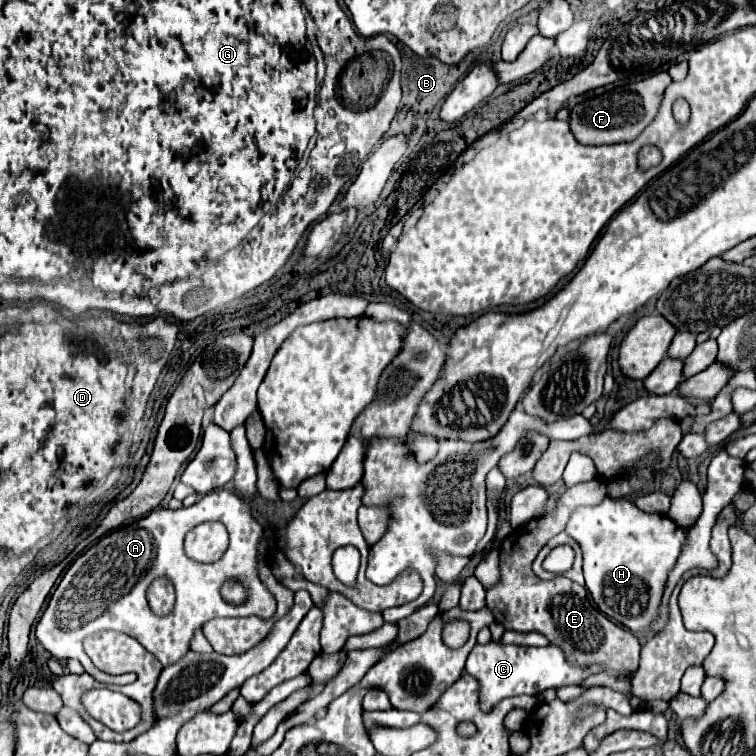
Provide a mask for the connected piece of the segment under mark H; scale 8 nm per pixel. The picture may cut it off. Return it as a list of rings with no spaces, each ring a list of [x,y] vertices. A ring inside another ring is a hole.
[[[603,499],[599,505],[593,507],[579,507],[569,519],[565,529],[583,549],[583,571],[587,589],[597,603],[597,607],[615,623],[623,625],[625,629],[637,633],[649,629],[649,623],[657,619],[663,587],[667,573],[671,571],[673,563],[677,563],[677,555],[687,535],[687,527],[679,527],[673,519],[659,513],[645,513],[637,509],[629,499]]]

